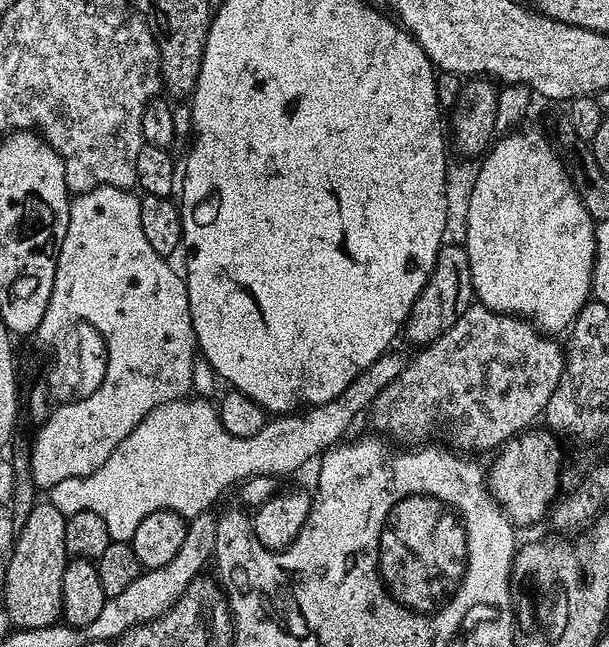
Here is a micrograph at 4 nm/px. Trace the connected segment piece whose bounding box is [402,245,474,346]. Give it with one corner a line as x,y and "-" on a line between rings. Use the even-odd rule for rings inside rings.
441,245
436,259
436,268
430,274
426,286
418,294
410,310
402,332
415,346
433,344
443,332
450,330
460,315
474,302
472,279
470,278
470,258
464,245

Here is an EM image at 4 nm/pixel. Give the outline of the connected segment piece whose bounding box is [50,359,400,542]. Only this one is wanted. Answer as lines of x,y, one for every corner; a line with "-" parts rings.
383,359
376,360
338,398
325,404
315,405
303,414
280,414
269,419
258,434
250,438
231,436
220,421
217,405
208,398
185,398
171,400
146,414
138,426
98,466
98,470
89,476
66,478
50,489
50,501
66,517
79,512
98,514
102,522
106,522
106,530
112,541
130,542
134,538
134,530
138,530
138,522
158,510
170,510
185,518
193,518
207,513
211,504
223,494
227,488
235,489
252,476
273,476
282,478
287,472
296,472
307,460
315,461
325,450
333,447
341,439
340,436
352,424
352,419
360,411
371,409
378,394
387,384
400,378
400,368
384,368

